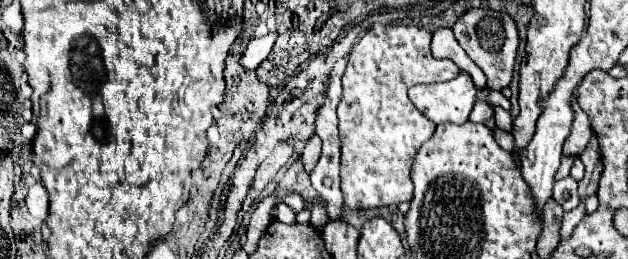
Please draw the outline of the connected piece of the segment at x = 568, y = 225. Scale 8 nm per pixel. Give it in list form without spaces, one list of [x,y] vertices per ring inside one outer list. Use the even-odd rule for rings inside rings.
[[[579,203],[577,207],[567,211],[563,217],[563,225],[561,225],[561,237],[567,239],[571,235],[571,231],[577,227],[577,223],[585,217],[585,205]]]

